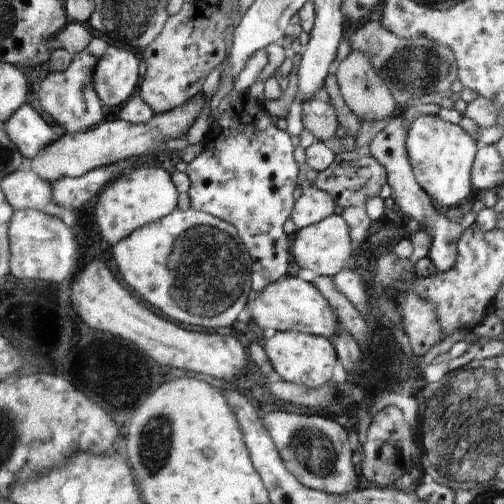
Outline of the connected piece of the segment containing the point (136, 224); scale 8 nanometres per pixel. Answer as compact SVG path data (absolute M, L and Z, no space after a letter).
M141 167L124 172L114 183L108 183L106 190L98 197L94 216L102 238L104 238L110 246L114 246L119 240L131 235L137 228L143 227L149 222L154 223L155 220L170 215L176 208L178 194L179 190L176 188L174 180L172 180L172 175L163 168Z

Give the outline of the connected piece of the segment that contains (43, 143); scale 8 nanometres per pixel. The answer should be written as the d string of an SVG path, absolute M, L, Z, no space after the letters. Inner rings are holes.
M23 104L4 123L4 128L24 158L28 159L38 155L58 137L54 134L54 130L42 120L42 116L36 114L32 110L32 106L28 106L28 104Z

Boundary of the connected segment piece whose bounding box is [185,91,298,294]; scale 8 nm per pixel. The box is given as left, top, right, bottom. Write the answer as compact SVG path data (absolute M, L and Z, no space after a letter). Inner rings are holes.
M248 91L245 93L245 95L238 95L237 98L234 96L233 101L230 103L230 107L226 109L223 114L222 118L219 119L219 124L222 128L222 132L219 134L218 140L216 142L210 142L210 143L204 143L204 150L196 157L192 162L189 162L187 164L187 169L185 173L188 175L190 183L190 188L188 189L188 196L190 196L190 208L200 211L204 211L205 213L211 214L212 216L215 216L216 218L222 219L223 221L226 221L228 224L234 225L236 230L239 232L239 236L242 238L243 245L245 246L246 250L248 251L248 254L250 255L250 258L252 259L252 266L251 266L251 277L252 277L252 288L255 289L256 294L259 292L264 291L270 284L276 283L286 274L286 270L288 270L288 264L290 264L290 250L288 250L288 236L284 234L284 230L282 230L282 227L284 226L284 222L290 218L295 200L294 196L292 196L292 192L294 192L294 188L296 188L296 184L298 184L298 166L296 166L297 162L294 162L294 158L292 158L292 152L294 152L294 146L292 146L292 142L290 142L290 135L283 130L278 129L274 123L272 123L271 115L267 112L265 109L265 106L262 102L256 101L254 99L248 100L247 95Z

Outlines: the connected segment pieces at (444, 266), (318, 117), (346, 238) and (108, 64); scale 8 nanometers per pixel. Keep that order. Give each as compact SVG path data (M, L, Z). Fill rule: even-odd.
M392 117L387 125L371 140L368 145L371 155L386 169L387 183L391 186L391 196L395 206L405 214L416 228L424 230L430 235L430 246L427 257L438 271L450 270L456 262L458 242L467 228L474 224L475 216L484 208L482 202L476 200L469 212L463 214L458 221L453 221L444 216L444 211L439 210L427 192L424 192L419 181L415 179L415 173L408 160L407 132L410 126L402 118Z
M316 95L302 104L303 128L308 128L317 141L328 143L328 138L334 136L338 128L339 118L332 114L333 104L328 102L328 96Z
M332 213L320 222L311 224L310 226L301 228L297 231L294 238L293 252L294 260L301 269L311 271L316 275L324 275L333 278L338 275L340 270L344 268L344 262L350 258L352 254L352 246L350 246L350 235L348 232L347 221L342 215Z
M110 44L100 57L94 85L100 100L113 112L136 94L140 60L129 50Z

